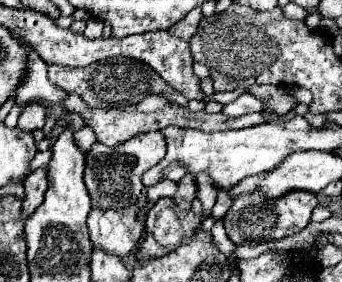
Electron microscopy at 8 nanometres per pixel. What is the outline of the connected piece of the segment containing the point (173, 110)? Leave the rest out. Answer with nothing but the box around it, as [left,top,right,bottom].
[65,95,265,147]

